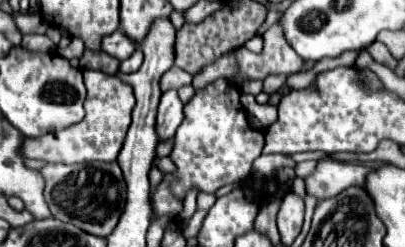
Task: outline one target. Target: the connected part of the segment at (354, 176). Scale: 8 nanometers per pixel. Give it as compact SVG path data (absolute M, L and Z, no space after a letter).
M323 159L317 163L315 171L305 179L307 193L315 195L317 199L335 197L335 193L341 193L351 185L363 185L367 175L373 171L375 171L373 167L365 165L351 165L333 159Z

